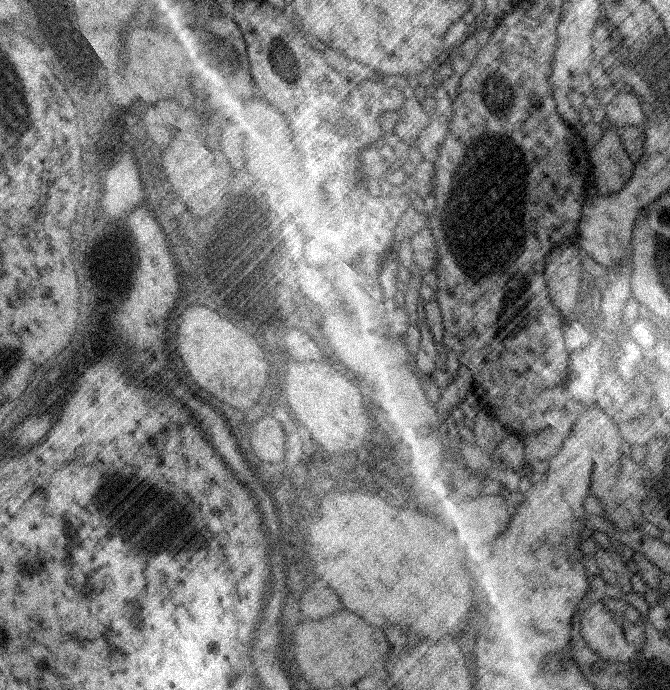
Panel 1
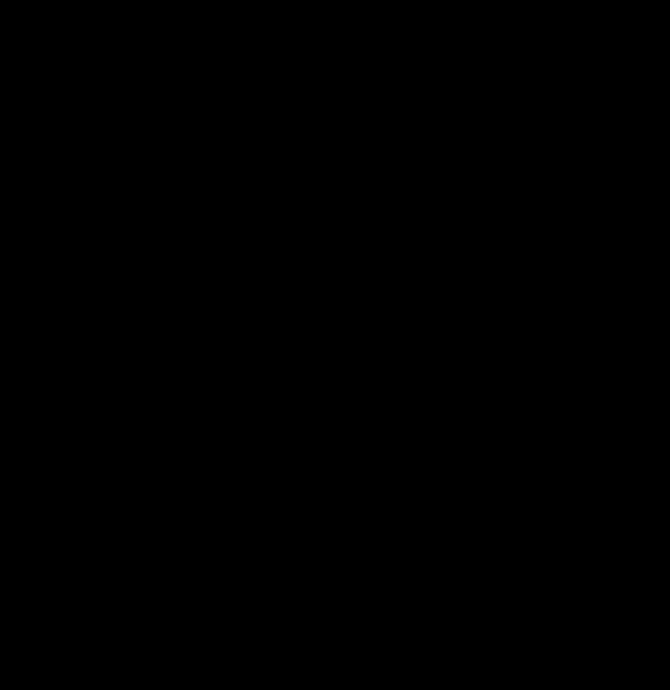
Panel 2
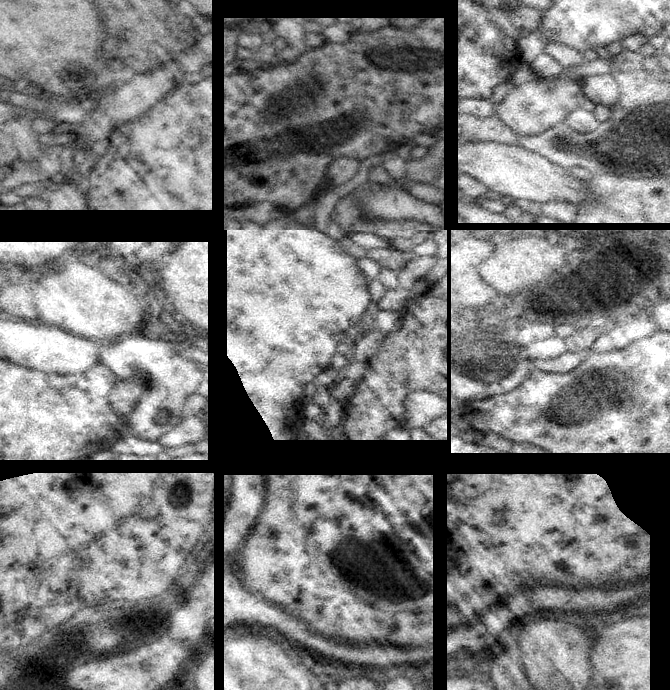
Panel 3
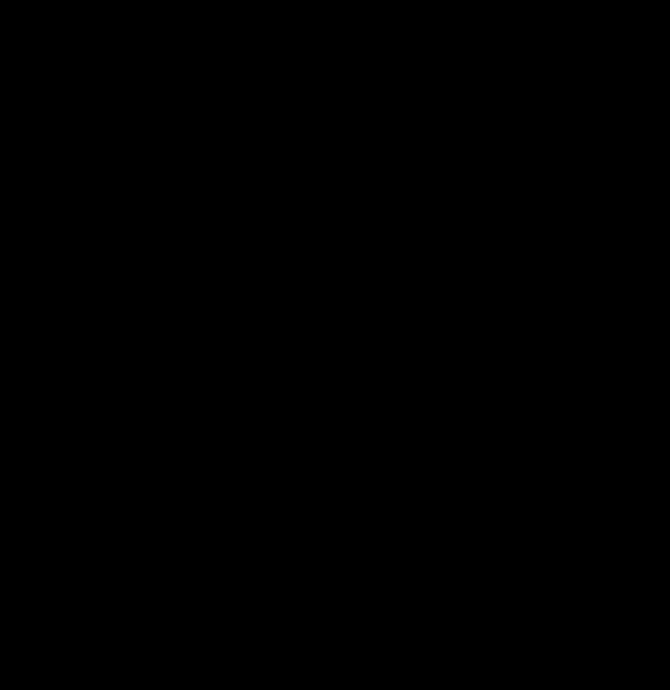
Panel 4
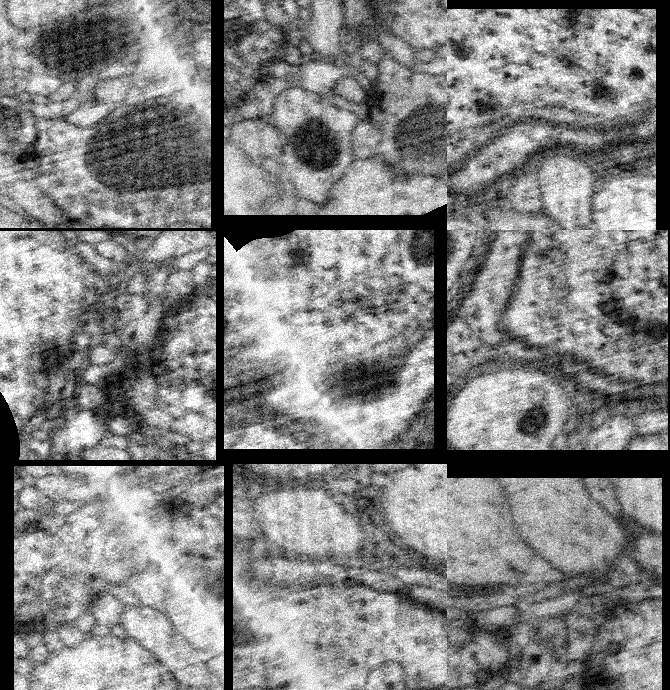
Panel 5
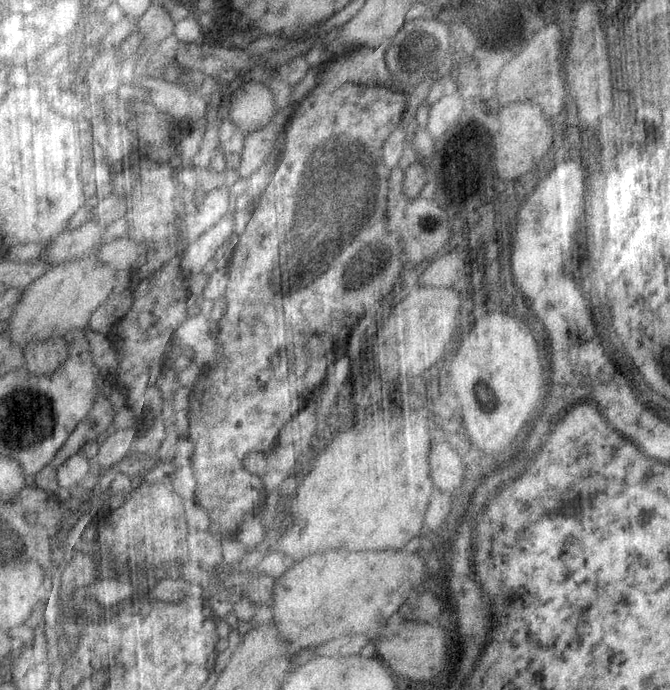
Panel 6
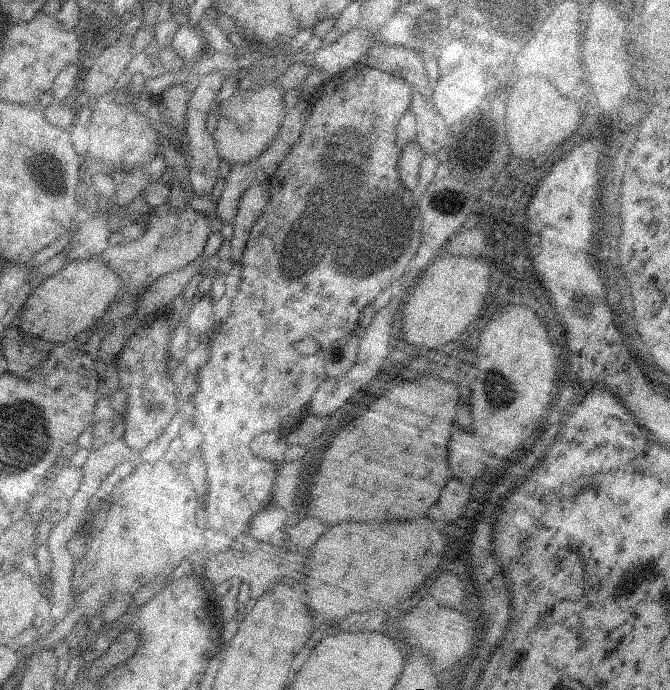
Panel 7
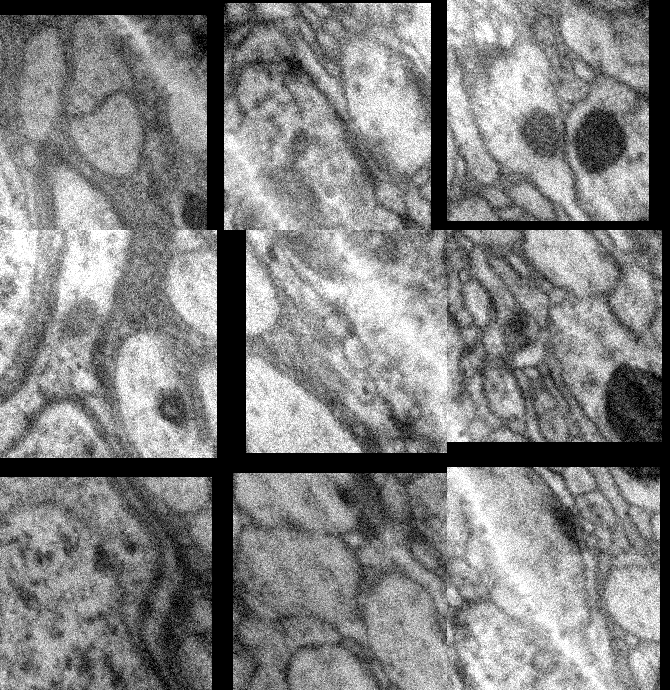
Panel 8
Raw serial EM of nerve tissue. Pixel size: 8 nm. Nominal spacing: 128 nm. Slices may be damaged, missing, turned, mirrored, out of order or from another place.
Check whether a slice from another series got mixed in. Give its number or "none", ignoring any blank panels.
none

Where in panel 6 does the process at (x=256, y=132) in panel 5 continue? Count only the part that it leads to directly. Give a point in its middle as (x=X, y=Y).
(x=41, y=359)

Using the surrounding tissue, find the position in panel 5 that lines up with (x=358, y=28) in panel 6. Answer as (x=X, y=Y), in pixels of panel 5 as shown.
(x=29, y=197)

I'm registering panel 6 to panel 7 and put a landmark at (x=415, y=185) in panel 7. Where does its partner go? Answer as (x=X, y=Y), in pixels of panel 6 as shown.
(x=405, y=202)

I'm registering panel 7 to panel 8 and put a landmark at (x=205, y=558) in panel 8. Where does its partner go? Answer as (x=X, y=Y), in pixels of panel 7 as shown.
(x=458, y=532)

